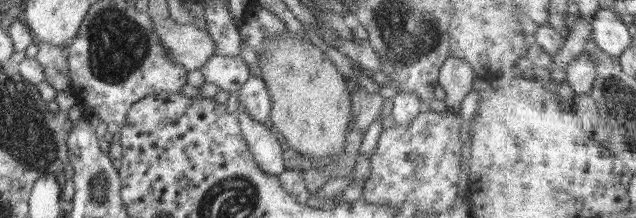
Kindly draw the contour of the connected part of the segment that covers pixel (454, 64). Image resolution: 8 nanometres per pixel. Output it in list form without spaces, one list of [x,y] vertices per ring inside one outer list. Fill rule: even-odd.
[[[450,55],[440,66],[437,78],[444,90],[449,111],[460,115],[460,103],[469,91],[480,85],[472,66],[463,59]]]

